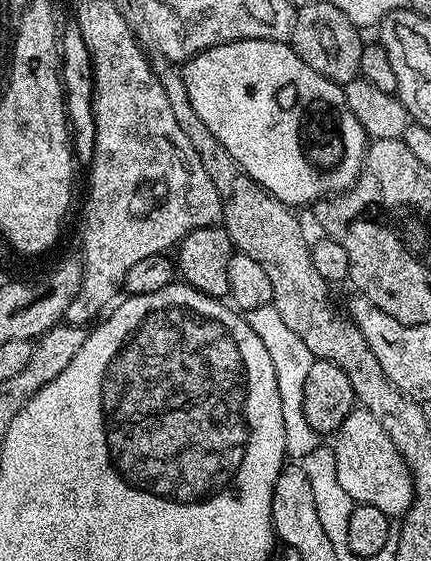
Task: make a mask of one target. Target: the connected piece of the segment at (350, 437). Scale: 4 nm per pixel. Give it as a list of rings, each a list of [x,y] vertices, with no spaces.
[[[355,407],[344,419],[333,438],[332,448],[336,459],[336,476],[340,486],[355,503],[380,507],[387,517],[401,518],[414,502],[414,481],[404,459],[392,447],[392,439],[378,425],[368,423],[367,409]]]

